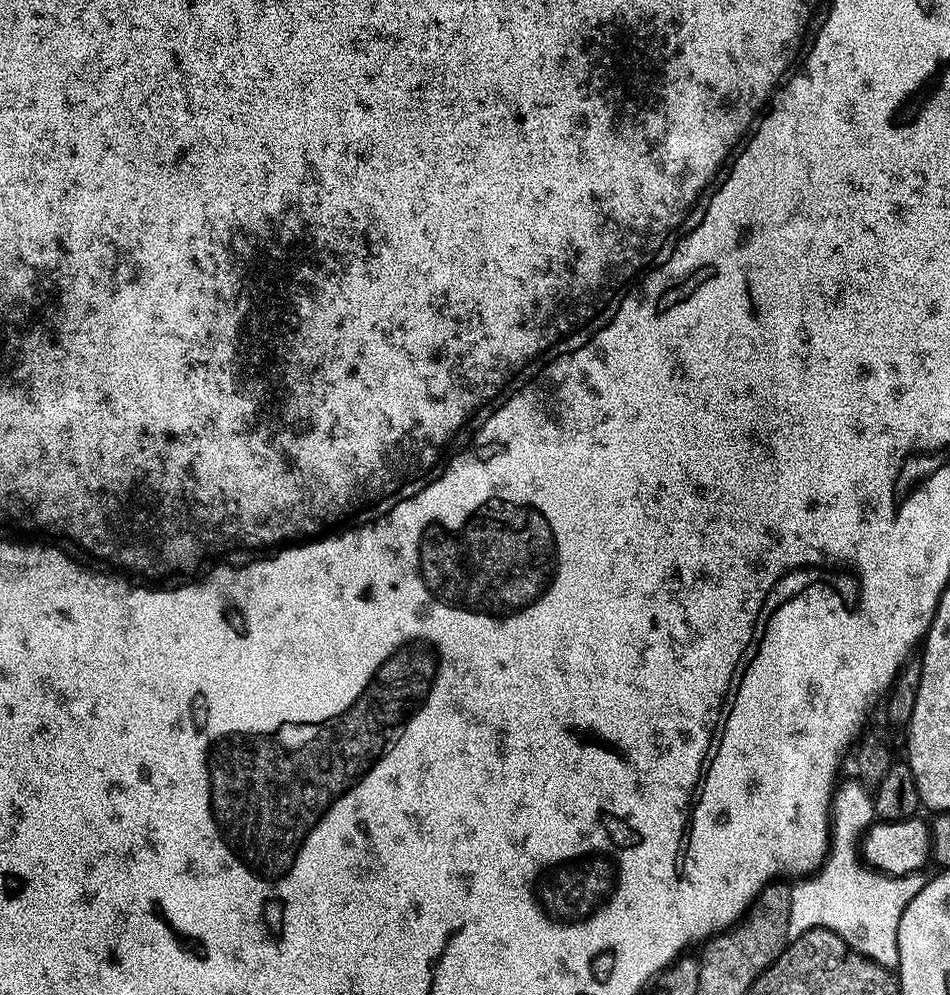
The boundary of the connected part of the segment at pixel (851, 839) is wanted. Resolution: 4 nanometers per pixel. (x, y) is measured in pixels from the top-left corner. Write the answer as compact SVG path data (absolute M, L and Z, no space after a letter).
M855 777L842 780L832 796L829 853L817 874L797 879L790 887L788 934L794 937L811 928L825 928L841 936L856 952L892 970L900 963L898 922L914 895L927 884L927 879L920 872L888 876L864 864L859 856L860 843L875 820L874 801L869 789Z

